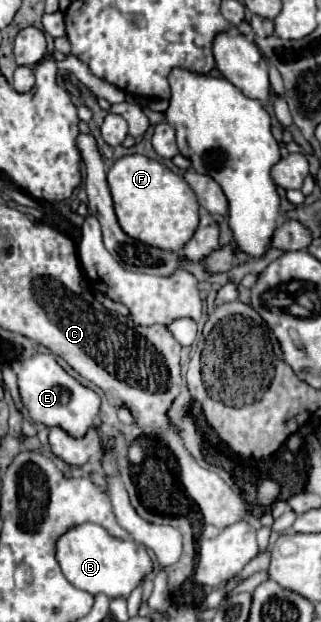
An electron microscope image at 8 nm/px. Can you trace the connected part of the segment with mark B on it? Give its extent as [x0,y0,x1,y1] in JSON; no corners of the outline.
[56,523,154,599]

